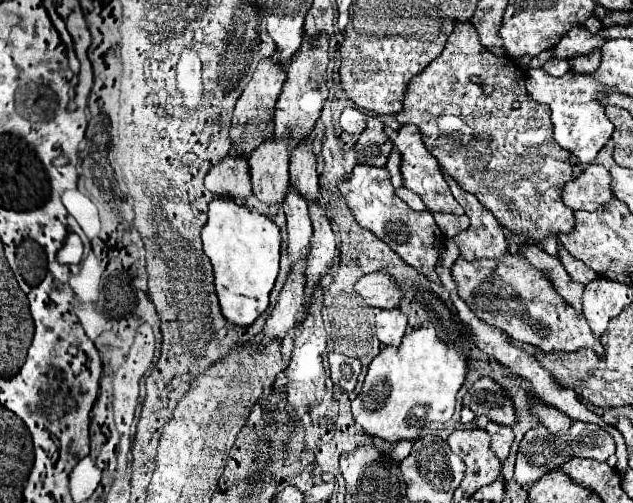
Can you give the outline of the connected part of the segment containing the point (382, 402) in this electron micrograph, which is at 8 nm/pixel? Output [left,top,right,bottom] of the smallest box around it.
[352,322,470,442]

